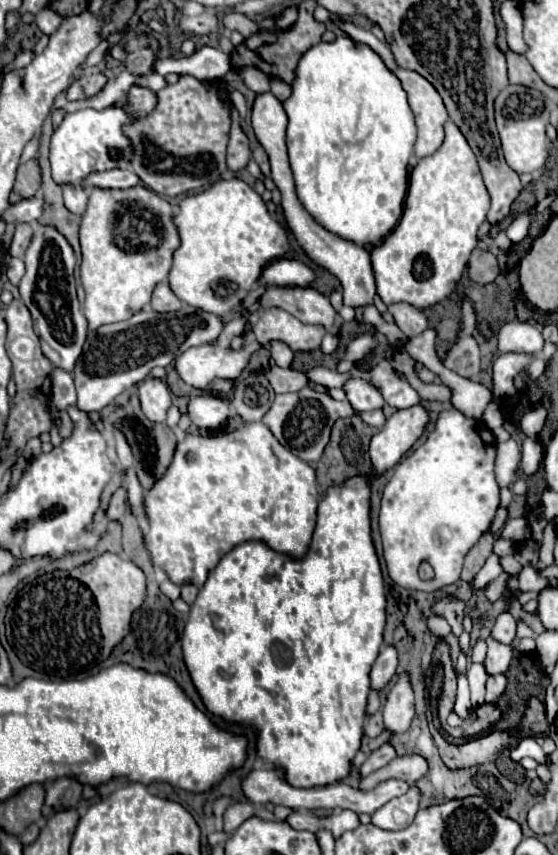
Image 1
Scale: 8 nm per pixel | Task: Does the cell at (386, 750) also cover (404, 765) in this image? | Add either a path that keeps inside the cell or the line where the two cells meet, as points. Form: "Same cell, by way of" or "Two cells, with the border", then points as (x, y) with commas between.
Two cells, with the border (362, 779), (389, 764), (394, 758), (397, 758), (397, 755)

